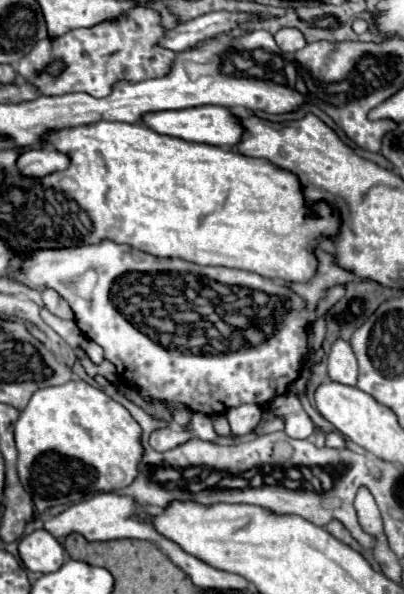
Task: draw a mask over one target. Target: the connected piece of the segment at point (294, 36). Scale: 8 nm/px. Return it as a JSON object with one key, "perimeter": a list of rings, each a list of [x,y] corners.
{"perimeter":[[[281,28],[275,34],[275,42],[279,44],[279,48],[283,52],[295,52],[307,44],[307,40],[299,28]]]}

